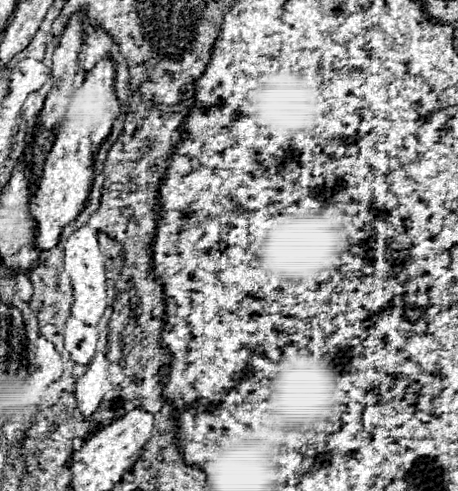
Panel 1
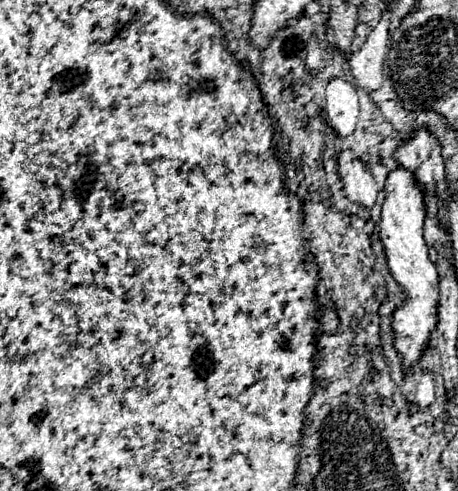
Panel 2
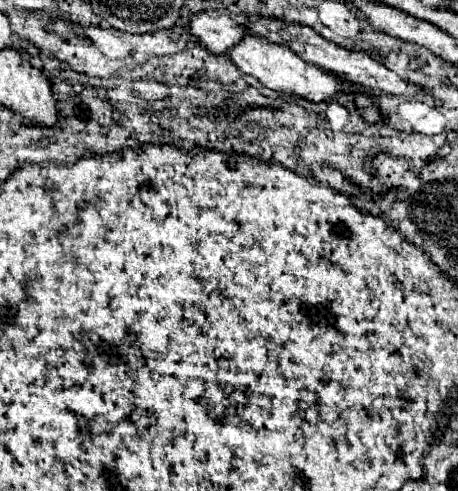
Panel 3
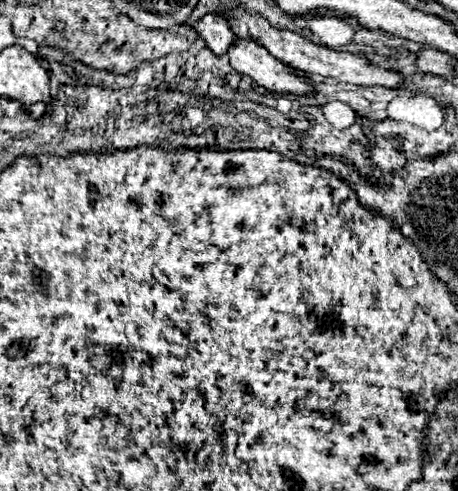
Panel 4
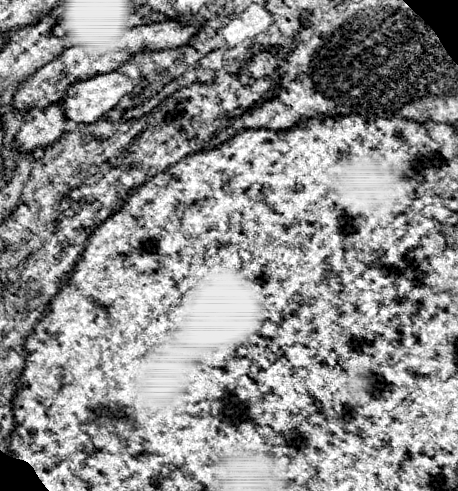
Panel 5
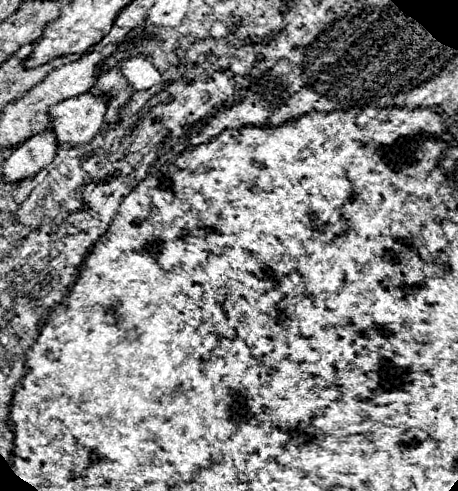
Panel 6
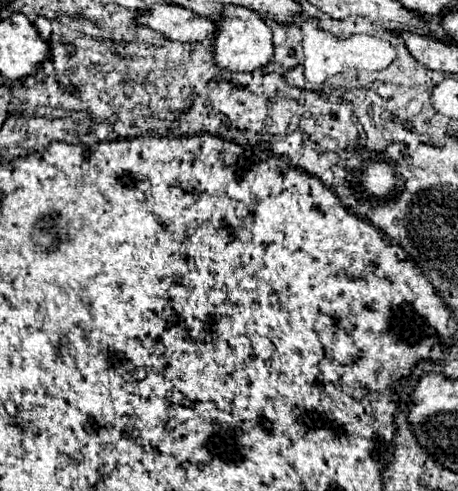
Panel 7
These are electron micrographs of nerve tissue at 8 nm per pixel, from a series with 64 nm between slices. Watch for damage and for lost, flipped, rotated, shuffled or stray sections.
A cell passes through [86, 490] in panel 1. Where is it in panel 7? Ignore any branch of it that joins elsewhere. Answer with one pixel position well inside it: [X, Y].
[16, 50]

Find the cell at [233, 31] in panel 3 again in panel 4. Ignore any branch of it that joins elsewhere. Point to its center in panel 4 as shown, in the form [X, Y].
[215, 31]

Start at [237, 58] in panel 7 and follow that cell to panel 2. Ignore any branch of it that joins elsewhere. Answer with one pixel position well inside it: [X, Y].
[403, 211]

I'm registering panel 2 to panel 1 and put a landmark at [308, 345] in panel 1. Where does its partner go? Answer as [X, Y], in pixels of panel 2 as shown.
[123, 180]

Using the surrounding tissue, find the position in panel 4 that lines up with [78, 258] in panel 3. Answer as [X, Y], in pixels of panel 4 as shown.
[83, 258]

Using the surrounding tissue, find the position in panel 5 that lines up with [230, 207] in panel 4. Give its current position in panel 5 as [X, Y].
[200, 218]

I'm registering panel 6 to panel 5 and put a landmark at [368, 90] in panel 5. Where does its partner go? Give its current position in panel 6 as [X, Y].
[356, 80]

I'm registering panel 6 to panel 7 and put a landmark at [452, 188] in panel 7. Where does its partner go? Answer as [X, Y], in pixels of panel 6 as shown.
[323, 38]

